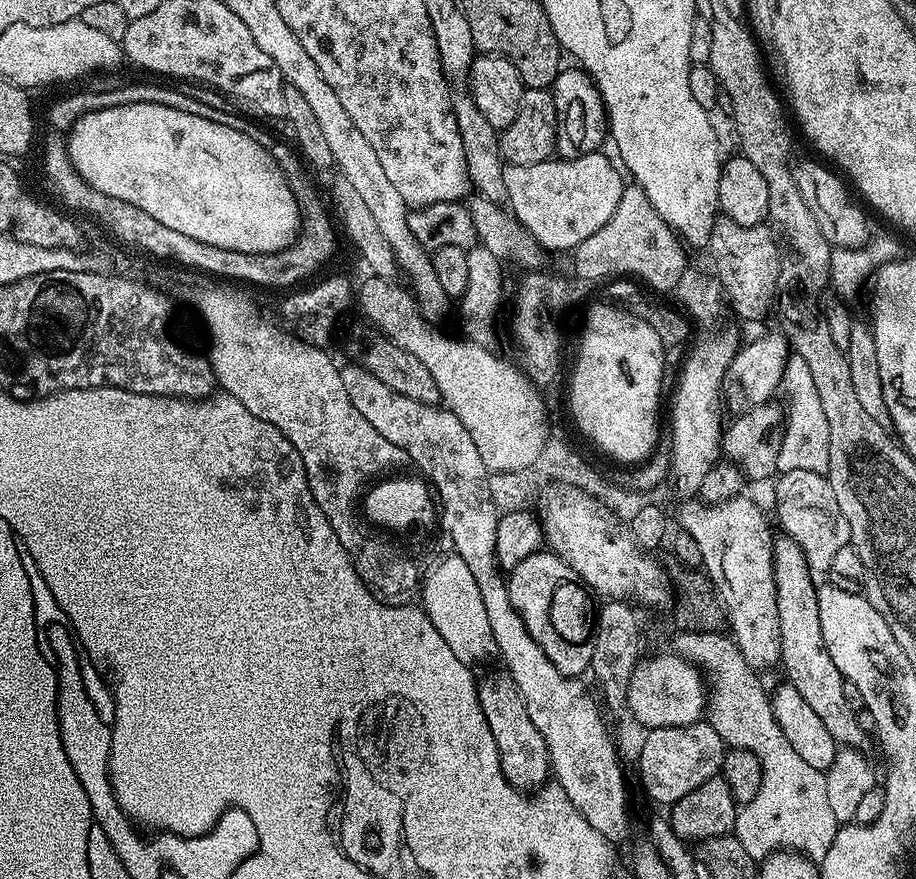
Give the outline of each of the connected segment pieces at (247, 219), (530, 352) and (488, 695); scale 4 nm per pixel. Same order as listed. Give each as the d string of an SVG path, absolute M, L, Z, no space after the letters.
M138 102L137 104L119 104L106 110L88 112L68 129L68 153L70 162L74 162L76 172L92 188L102 190L102 194L110 194L110 198L122 198L122 202L130 202L130 206L138 206L138 210L147 219L162 222L162 226L170 226L170 230L178 230L178 234L186 234L186 238L194 238L198 242L206 242L210 246L218 246L231 252L249 252L255 256L262 252L281 252L291 246L300 231L300 211L298 202L292 193L292 185L284 176L284 171L276 165L274 158L254 138L244 133L243 127L235 128L232 124L223 124L220 120L211 120L208 116L199 116L196 112L187 112L187 107L171 108L165 104Z
M534 272L524 277L516 290L512 332L521 351L518 364L539 388L550 385L560 370L560 334L548 320L582 299L586 294L586 288L587 281L576 276L568 278L550 272Z
M501 674L501 676L488 676L485 680L481 679L476 693L478 702L482 706L482 714L490 726L490 734L494 734L500 765L508 783L517 790L543 788L550 780L548 747L542 734L538 734L538 726L530 722L530 714L526 714L526 702L512 677Z

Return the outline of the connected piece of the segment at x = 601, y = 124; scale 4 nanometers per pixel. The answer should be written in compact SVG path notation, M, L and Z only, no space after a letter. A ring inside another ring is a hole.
M576 66L571 67L565 67L556 75L556 81L550 89L558 125L554 152L561 160L573 160L576 156L585 156L597 151L600 145L605 143L606 133L609 131L604 97L587 72Z

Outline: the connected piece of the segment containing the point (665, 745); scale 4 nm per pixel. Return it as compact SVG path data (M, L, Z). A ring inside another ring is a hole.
M697 722L686 726L670 726L669 728L653 728L643 733L644 741L640 744L640 784L644 792L656 804L671 806L677 804L690 790L698 790L702 782L717 775L724 767L726 745L718 731L709 722Z

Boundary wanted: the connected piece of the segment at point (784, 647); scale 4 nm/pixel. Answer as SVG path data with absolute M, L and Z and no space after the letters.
M780 534L772 542L773 556L773 576L777 588L778 604L778 630L780 631L780 659L779 667L784 667L787 683L794 686L798 694L810 705L810 710L822 719L822 724L826 726L827 732L836 740L837 745L854 748L857 750L865 749L868 734L858 728L856 713L848 709L843 697L842 686L844 677L838 666L834 666L834 658L826 650L826 642L822 638L822 622L818 618L818 588L812 585L814 573L812 567L806 562L806 554L788 536Z

